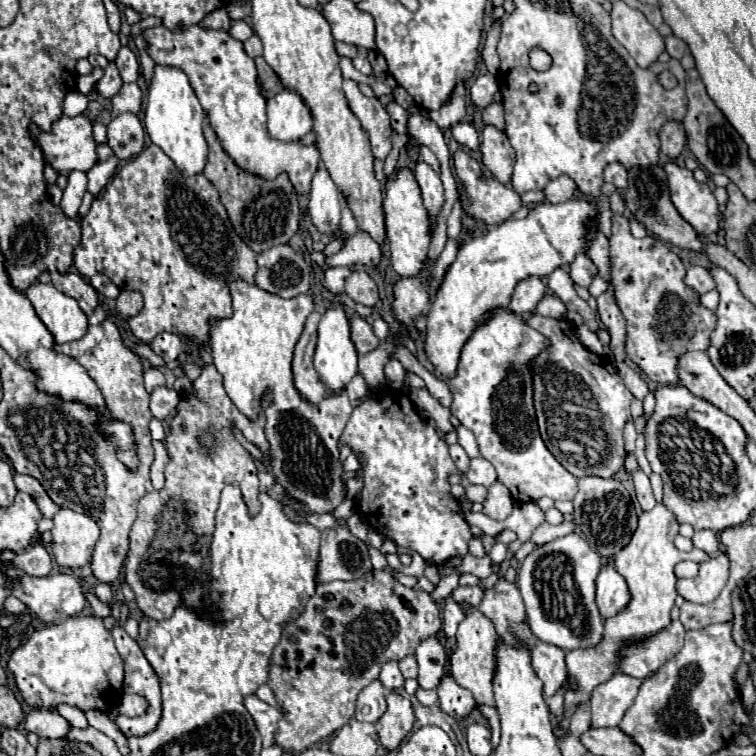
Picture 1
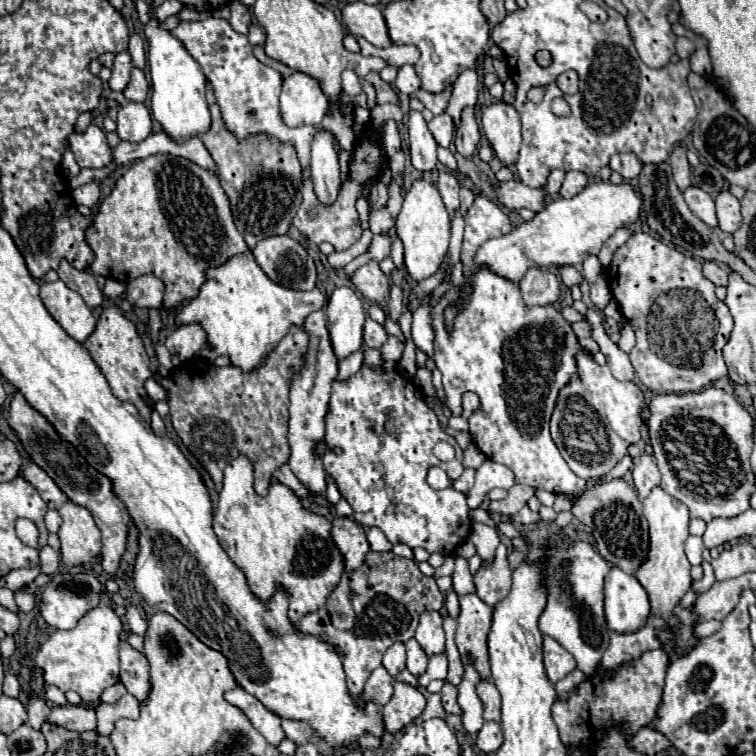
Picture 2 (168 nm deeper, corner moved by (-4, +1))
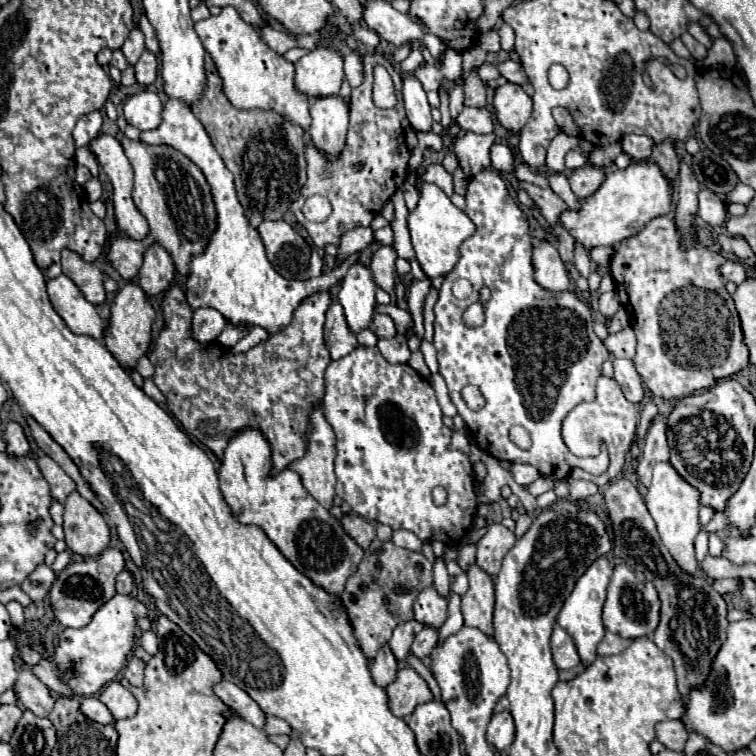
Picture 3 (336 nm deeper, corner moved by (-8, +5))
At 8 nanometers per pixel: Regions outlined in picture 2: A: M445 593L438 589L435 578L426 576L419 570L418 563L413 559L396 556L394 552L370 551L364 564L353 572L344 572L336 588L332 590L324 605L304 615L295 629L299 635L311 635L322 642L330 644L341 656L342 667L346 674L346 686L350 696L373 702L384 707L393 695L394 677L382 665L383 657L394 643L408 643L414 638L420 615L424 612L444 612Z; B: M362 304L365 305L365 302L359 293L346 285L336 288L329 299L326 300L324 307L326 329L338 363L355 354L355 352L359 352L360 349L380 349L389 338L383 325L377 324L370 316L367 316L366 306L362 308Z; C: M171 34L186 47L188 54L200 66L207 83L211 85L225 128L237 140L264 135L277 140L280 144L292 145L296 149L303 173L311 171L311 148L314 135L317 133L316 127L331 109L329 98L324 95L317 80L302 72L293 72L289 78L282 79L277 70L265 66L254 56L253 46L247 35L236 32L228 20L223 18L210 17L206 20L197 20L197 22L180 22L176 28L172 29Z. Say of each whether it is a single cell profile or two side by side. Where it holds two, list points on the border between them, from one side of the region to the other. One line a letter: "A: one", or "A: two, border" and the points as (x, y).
A: two, border (381, 665), (367, 677), (360, 693), (361, 697)
B: two, border (367, 316), (362, 326), (362, 345), (364, 347)
C: two, border (283, 79), (278, 94), (281, 119), (290, 127), (315, 127)

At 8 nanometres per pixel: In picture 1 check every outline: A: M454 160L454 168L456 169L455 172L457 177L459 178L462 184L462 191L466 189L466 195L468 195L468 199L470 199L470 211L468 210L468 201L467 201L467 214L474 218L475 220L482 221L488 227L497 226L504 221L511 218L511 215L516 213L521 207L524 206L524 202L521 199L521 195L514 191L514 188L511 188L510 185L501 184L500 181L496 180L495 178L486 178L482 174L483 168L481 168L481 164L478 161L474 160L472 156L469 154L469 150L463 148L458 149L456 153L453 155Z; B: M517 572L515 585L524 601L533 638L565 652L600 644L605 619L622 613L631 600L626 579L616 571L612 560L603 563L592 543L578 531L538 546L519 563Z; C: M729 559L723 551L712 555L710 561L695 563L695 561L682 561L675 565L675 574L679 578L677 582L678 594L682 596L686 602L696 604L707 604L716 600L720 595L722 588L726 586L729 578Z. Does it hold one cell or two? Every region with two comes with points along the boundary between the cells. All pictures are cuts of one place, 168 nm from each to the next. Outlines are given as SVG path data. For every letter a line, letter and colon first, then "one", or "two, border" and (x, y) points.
A: one
B: two, border (602, 562), (594, 582), (594, 601), (599, 614), (604, 619)
C: two, border (699, 564), (697, 572), (692, 577), (679, 578)

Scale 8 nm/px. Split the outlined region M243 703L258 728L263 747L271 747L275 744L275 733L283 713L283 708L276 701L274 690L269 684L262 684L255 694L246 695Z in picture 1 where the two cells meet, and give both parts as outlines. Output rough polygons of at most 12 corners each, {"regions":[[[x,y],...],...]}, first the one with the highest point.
{"regions":[[[262,684],[255,691],[271,707],[283,713],[283,708],[276,701],[274,690],[269,684]],[[255,694],[243,703],[258,728],[263,747],[275,744],[281,711]]]}

